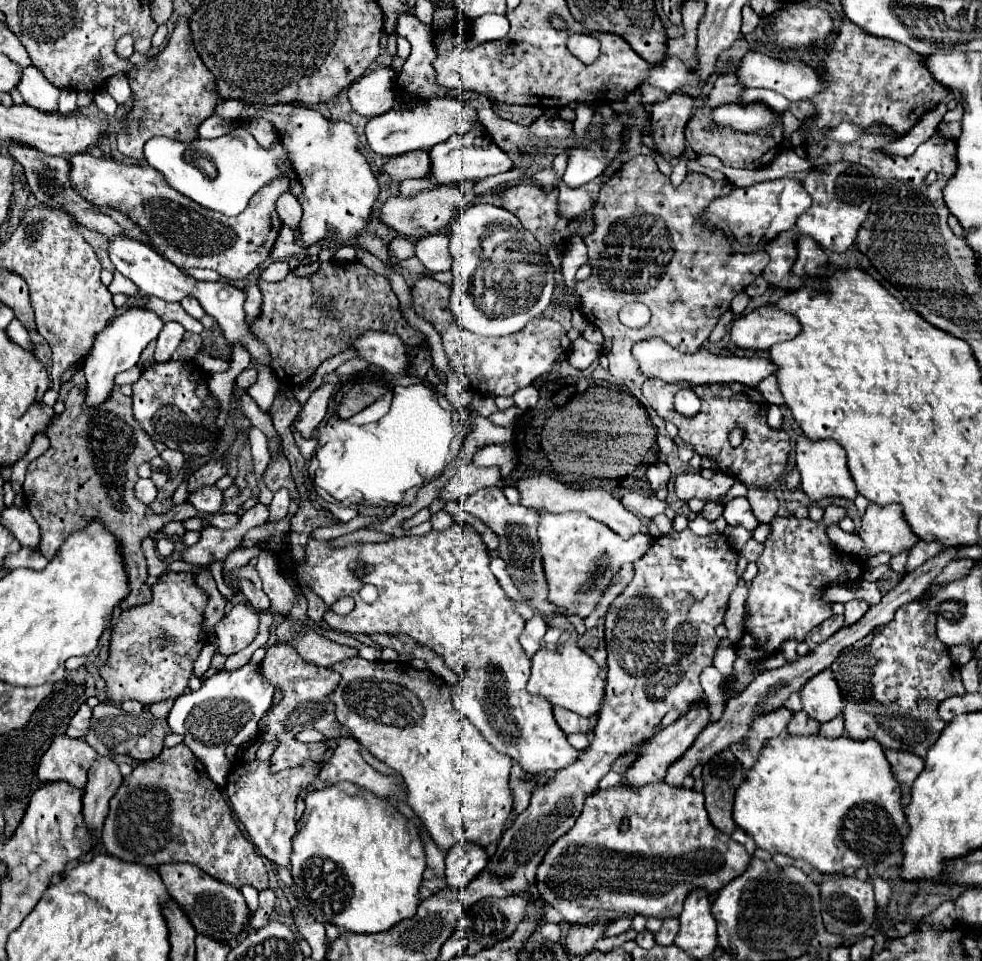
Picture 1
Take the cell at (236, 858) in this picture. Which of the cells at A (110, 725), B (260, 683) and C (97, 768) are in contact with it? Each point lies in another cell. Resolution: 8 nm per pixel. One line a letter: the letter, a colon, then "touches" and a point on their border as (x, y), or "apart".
A: touches (152, 757)
B: touches (201, 764)
C: touches (108, 808)

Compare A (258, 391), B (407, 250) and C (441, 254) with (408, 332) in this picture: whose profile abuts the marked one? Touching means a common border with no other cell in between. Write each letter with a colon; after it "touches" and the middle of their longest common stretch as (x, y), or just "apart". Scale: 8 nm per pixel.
A: touches (275, 375)
B: apart
C: apart

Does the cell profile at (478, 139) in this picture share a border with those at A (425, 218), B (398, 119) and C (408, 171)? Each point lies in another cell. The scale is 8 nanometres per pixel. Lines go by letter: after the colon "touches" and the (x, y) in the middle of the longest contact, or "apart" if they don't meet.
A: touches (457, 181)
B: touches (455, 134)
C: touches (430, 163)

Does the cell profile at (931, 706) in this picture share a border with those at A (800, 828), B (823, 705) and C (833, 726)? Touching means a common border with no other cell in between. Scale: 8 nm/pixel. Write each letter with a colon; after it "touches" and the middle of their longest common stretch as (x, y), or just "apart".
A: touches (865, 740)
B: touches (839, 689)
C: touches (844, 725)

